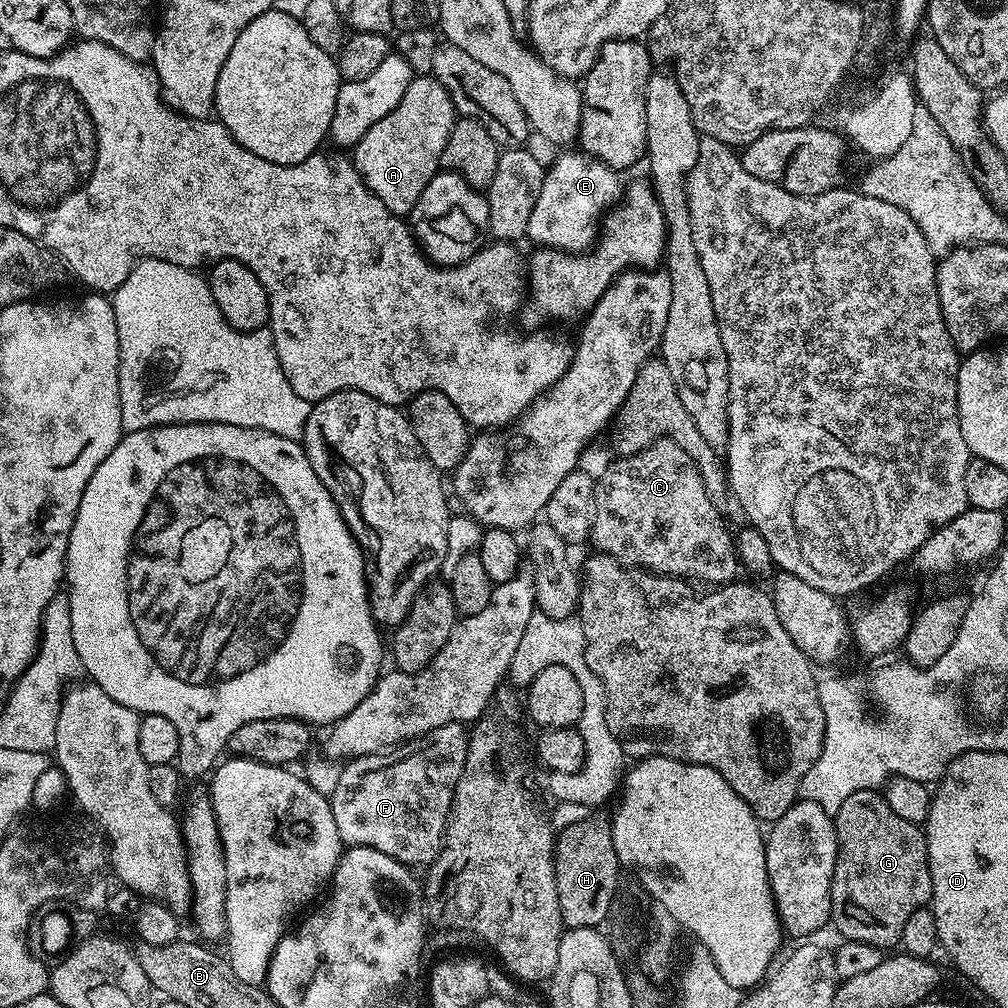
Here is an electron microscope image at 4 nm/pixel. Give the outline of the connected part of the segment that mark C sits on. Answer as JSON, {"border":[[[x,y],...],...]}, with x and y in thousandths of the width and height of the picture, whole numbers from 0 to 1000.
{"border":[[[651,437],[641,446],[610,457],[603,469],[591,477],[586,543],[608,552],[624,563],[639,563],[657,571],[674,573],[680,577],[695,575],[698,581],[713,581],[731,574],[732,557],[727,529],[722,529],[719,513],[704,498],[692,462],[667,437]]]}

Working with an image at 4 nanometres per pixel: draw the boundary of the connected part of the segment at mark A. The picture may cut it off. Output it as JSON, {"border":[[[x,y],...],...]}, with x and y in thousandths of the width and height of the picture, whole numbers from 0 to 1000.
{"border":[[[410,74],[407,85],[381,117],[371,121],[351,144],[353,171],[362,185],[392,213],[401,216],[409,209],[415,192],[437,167],[437,154],[450,122],[444,90],[428,74]]]}

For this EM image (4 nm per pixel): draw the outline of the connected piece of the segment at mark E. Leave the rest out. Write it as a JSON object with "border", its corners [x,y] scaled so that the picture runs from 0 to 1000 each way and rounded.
{"border":[[[570,150],[543,164],[538,188],[526,212],[522,234],[532,244],[578,252],[592,241],[597,215],[604,203],[616,193],[617,182],[611,176],[614,175],[612,168],[601,165],[578,150]]]}

